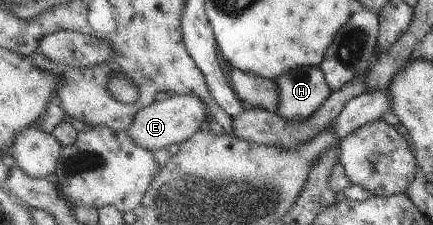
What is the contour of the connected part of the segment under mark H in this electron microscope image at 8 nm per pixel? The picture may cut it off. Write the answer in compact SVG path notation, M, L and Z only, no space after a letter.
M297 67L276 81L280 90L279 115L295 120L310 117L332 93L321 67Z

